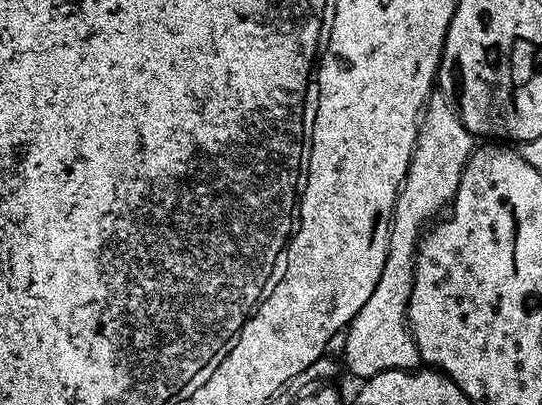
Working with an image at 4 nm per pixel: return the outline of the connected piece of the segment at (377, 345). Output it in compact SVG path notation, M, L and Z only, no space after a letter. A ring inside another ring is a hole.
M438 95L431 96L419 120L414 153L394 204L394 219L390 223L388 251L384 271L380 271L380 283L376 283L376 291L368 295L368 303L356 311L344 330L346 342L342 345L342 353L346 356L346 365L361 379L393 369L413 371L423 364L406 320L414 282L414 254L424 230L453 201L460 175L475 148L475 138L462 126L455 106Z

